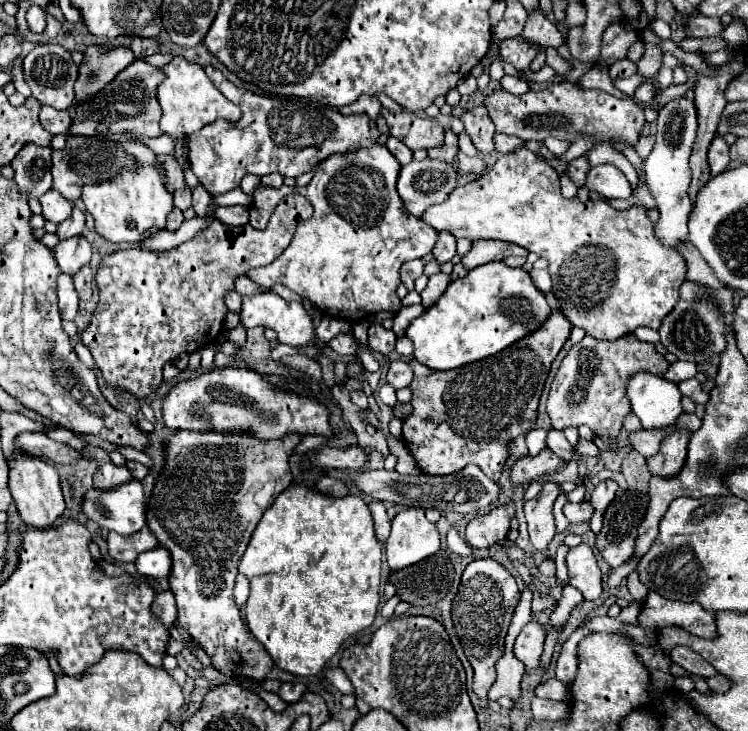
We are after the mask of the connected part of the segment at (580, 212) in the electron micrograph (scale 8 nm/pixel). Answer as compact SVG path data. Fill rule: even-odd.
M519 148L499 156L483 176L467 184L459 184L443 204L427 208L423 220L437 232L449 230L455 238L505 240L547 258L559 312L571 322L571 326L579 326L599 340L617 340L619 336L633 332L637 326L657 330L661 320L679 302L679 288L687 274L683 256L663 248L655 240L653 222L647 218L645 208L631 206L627 210L615 210L603 200L581 202L579 198L563 198L559 172L529 148Z

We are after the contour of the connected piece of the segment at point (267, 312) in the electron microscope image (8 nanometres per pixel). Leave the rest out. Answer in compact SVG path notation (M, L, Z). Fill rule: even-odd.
M271 292L243 298L241 324L245 328L253 328L253 326L273 328L277 332L279 343L293 346L297 350L305 350L307 346L315 346L315 344L319 346L319 352L323 352L323 348L325 348L325 344L319 344L315 338L315 326L313 326L313 318L309 316L309 312L299 302L287 302L281 296L271 294Z

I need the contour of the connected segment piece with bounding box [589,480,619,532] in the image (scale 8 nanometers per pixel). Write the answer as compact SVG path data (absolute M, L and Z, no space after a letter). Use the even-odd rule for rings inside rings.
M603 480L599 486L595 486L595 490L591 494L591 504L595 504L595 516L589 522L589 528L593 532L599 532L601 520L603 520L603 510L615 498L615 492L617 490L619 490L619 486L617 486L615 480Z

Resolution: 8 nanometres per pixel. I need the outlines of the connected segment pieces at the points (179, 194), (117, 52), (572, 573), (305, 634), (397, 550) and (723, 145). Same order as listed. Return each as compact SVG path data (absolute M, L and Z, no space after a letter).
M181 188L173 192L173 204L179 210L187 210L191 206L191 188Z
M89 46L85 60L79 66L79 80L75 82L75 94L79 100L87 100L93 92L99 92L103 84L109 84L123 68L135 60L129 48L101 48Z
M579 544L569 550L567 554L567 572L569 584L575 586L583 598L597 600L603 592L601 570L593 556L593 550L587 544Z
M293 486L275 498L239 560L239 572L243 572L251 584L245 604L247 626L265 646L277 668L295 676L315 676L349 636L373 624L379 608L381 558L381 544L375 538L371 512L363 498L331 498L315 494L305 486Z
M407 508L393 518L387 538L387 564L391 570L413 566L439 548L439 532L425 518L423 508Z
M715 136L709 148L709 166L711 166L711 176L727 170L731 158L729 158L729 146L721 136Z

